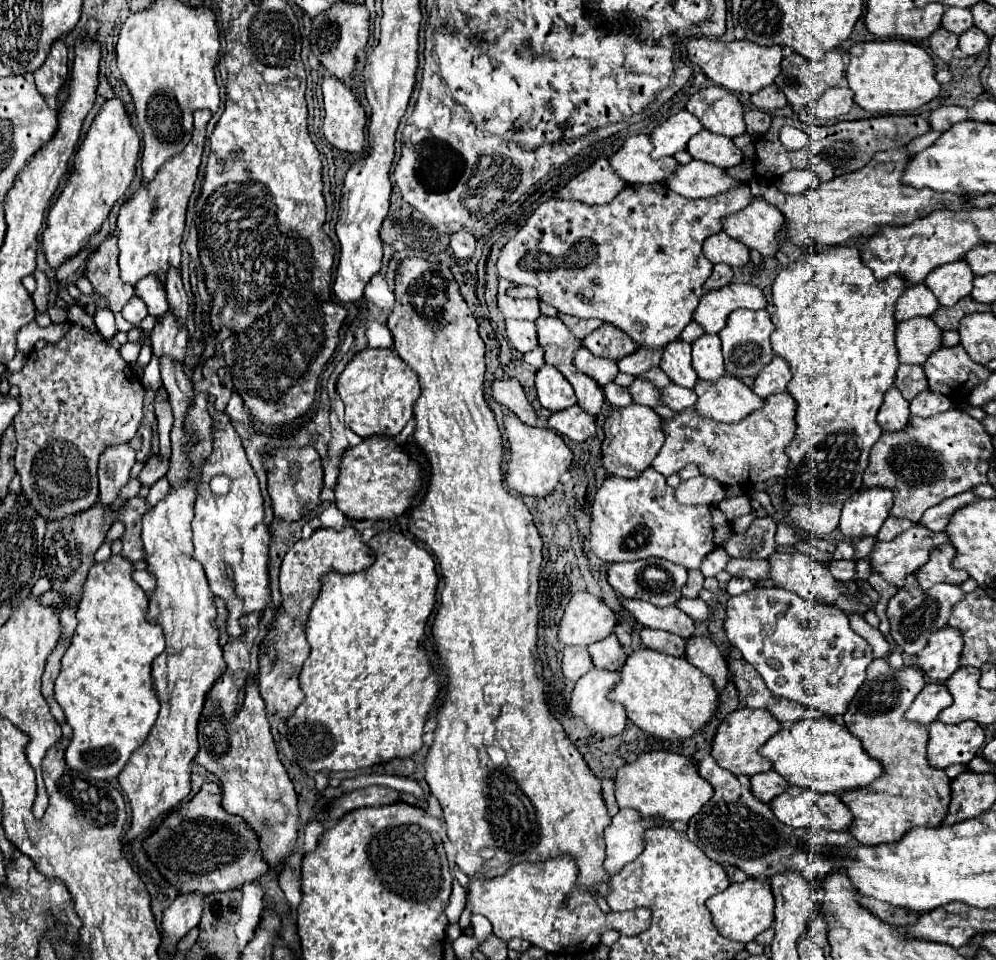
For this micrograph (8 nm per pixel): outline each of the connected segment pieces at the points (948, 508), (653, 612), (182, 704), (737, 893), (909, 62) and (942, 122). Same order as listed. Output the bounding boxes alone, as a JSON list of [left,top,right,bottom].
[[922,491,978,531],[622,599,696,639],[118,337,234,843],[706,879,774,941],[846,39,940,113],[930,107,968,131]]

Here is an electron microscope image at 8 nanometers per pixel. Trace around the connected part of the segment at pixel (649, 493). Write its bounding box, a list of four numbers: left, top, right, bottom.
[590,467,732,569]

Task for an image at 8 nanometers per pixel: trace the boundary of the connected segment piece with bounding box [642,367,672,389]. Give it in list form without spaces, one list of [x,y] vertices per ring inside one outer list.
[[[654,367],[654,369],[650,369],[650,371],[646,371],[642,377],[646,377],[646,379],[650,379],[654,385],[658,385],[660,389],[664,389],[664,387],[668,387],[668,385],[672,385],[672,381],[668,381],[668,375],[664,375],[664,371],[660,371],[660,367]]]

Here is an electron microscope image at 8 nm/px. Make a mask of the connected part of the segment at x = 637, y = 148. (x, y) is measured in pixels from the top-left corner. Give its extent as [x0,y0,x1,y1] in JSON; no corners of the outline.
[610,135,680,185]

